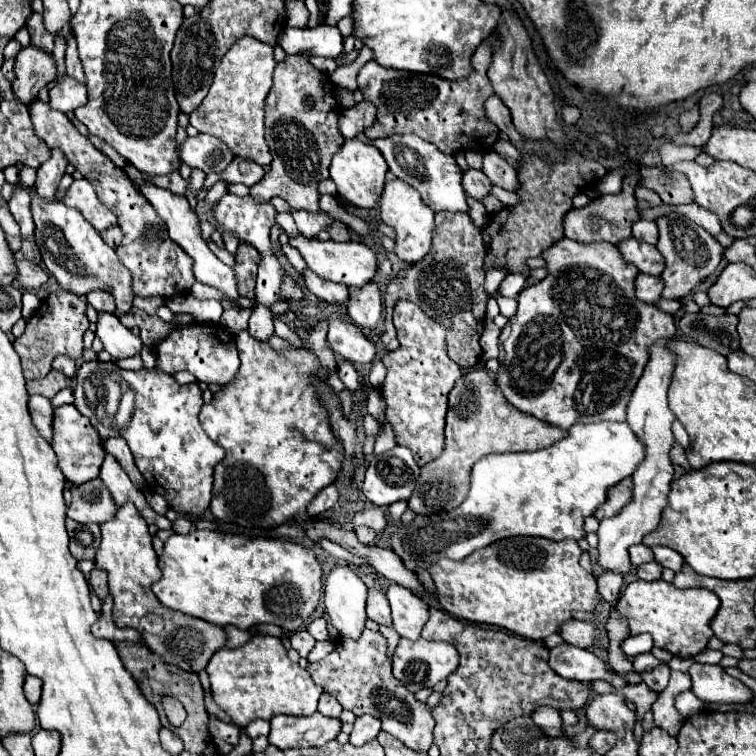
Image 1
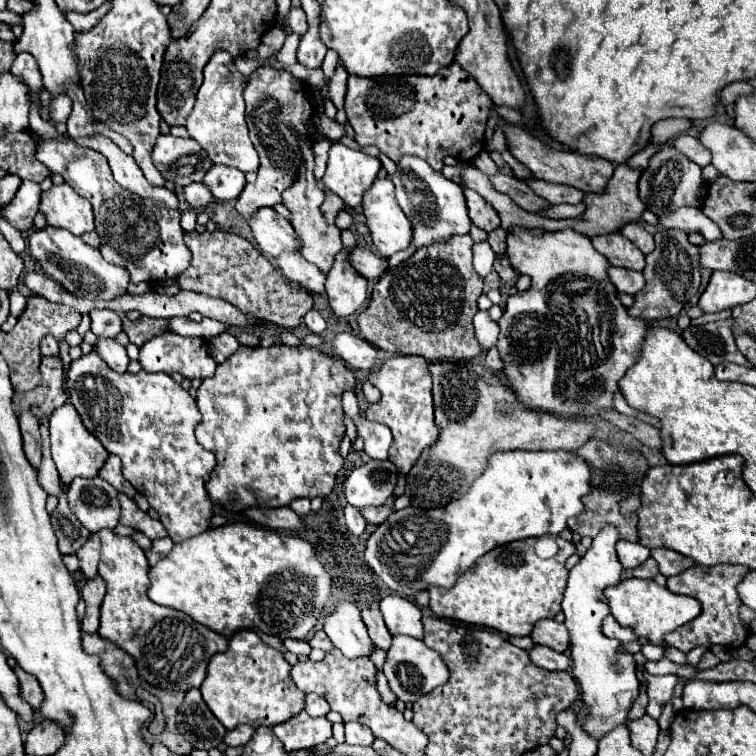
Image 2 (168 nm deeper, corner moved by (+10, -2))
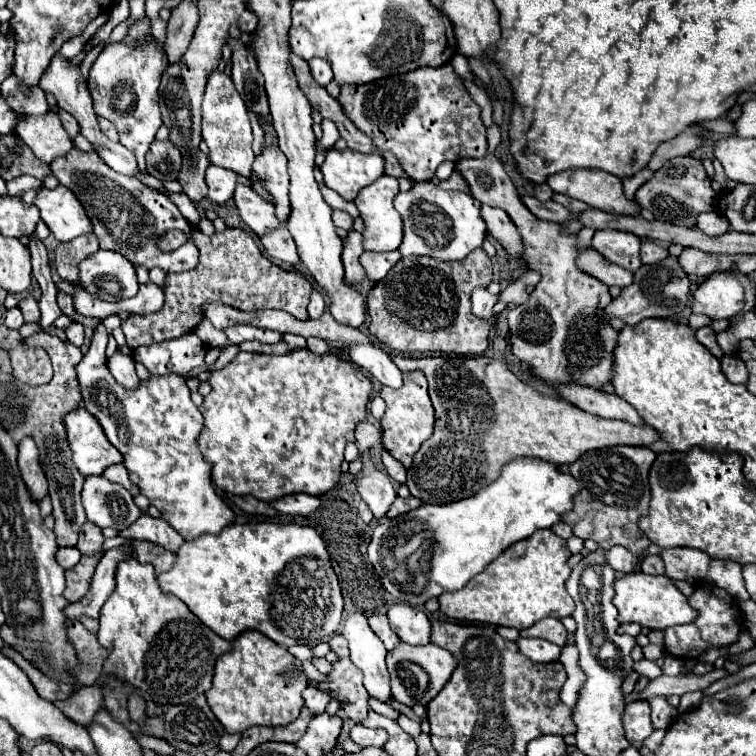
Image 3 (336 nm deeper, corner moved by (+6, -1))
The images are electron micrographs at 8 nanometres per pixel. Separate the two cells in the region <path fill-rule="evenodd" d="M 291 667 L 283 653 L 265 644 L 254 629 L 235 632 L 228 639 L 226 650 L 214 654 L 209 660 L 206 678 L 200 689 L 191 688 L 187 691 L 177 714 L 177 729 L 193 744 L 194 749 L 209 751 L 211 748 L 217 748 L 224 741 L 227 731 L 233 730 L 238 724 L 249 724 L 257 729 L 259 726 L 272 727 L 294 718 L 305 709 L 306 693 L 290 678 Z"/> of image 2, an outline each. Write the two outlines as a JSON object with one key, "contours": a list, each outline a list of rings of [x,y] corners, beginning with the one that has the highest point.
{"contours":[[[[254,629],[239,630],[228,639],[226,650],[214,654],[209,660],[200,692],[209,710],[226,730],[233,730],[238,724],[249,724],[255,729],[259,726],[272,727],[294,718],[305,709],[306,693],[303,693],[290,678],[291,667],[283,653],[265,644]]],[[[191,688],[191,690],[187,691],[185,700],[183,700],[183,704],[181,704],[178,711],[176,722],[177,729],[181,731],[185,739],[193,744],[194,749],[209,751],[211,748],[217,748],[224,741],[228,731],[209,710],[198,688]]]]}

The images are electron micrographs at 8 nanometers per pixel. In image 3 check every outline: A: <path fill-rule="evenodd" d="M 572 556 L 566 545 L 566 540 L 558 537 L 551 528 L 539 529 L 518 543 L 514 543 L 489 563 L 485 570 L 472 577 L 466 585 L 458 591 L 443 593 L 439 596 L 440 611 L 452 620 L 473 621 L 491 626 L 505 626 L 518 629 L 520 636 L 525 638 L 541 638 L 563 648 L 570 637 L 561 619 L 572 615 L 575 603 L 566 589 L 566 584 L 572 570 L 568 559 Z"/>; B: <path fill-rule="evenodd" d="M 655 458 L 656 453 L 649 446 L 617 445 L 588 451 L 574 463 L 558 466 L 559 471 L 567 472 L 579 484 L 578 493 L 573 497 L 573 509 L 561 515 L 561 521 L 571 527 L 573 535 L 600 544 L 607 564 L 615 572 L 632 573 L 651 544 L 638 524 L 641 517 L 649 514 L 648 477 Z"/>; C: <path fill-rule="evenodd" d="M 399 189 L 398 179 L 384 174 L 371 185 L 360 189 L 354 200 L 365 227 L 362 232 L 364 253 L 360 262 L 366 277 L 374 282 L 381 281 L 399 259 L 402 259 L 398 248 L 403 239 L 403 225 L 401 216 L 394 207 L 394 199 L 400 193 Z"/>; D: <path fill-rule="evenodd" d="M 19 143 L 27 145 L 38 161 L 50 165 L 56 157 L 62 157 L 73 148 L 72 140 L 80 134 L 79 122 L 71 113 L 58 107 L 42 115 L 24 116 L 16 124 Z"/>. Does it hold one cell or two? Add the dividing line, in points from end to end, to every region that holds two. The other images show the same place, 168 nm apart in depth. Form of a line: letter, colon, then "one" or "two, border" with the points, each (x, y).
A: two, border (559, 620), (553, 617), (545, 617), (519, 630)
B: two, border (604, 550), (610, 546), (622, 545), (640, 557)
C: two, border (397, 250), (380, 251), (364, 251)
D: two, border (55, 109), (64, 130), (72, 139)

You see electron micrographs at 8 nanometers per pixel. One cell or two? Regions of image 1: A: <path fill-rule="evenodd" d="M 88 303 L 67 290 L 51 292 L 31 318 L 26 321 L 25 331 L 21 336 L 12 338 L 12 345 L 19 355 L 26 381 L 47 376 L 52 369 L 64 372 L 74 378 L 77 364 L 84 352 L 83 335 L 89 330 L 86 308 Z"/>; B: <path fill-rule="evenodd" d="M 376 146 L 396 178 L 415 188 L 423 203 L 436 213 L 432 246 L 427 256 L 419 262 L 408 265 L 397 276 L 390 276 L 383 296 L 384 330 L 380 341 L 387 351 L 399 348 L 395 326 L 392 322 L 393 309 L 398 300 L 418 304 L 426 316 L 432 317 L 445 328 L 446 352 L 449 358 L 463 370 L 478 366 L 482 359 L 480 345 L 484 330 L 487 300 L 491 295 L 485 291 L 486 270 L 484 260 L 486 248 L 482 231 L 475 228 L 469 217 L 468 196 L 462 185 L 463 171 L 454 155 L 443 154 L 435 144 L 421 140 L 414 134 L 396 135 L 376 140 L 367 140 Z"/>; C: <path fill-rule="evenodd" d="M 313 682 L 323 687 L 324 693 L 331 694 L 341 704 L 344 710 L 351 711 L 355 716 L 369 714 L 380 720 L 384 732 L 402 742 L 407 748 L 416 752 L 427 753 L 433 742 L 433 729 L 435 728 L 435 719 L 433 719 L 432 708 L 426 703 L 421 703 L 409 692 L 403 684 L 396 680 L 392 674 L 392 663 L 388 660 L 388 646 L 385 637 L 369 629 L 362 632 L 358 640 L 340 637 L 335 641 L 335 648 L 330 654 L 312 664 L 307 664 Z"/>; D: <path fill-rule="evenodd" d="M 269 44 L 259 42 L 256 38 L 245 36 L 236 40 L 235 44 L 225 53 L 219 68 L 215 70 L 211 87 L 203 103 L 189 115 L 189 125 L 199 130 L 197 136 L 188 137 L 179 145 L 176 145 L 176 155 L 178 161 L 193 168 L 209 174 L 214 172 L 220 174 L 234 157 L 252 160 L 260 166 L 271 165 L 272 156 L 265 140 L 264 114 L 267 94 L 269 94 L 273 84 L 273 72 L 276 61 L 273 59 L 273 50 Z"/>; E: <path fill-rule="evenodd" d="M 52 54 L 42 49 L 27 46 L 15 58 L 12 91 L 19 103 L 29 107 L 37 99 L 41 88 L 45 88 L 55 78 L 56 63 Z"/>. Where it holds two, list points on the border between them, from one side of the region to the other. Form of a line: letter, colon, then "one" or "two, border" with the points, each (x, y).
A: two, border (77, 362), (66, 354), (59, 354), (51, 362), (52, 368)
B: two, border (436, 213), (443, 210), (467, 213)
C: one
D: two, border (199, 133), (208, 133), (219, 139), (234, 156)
E: one

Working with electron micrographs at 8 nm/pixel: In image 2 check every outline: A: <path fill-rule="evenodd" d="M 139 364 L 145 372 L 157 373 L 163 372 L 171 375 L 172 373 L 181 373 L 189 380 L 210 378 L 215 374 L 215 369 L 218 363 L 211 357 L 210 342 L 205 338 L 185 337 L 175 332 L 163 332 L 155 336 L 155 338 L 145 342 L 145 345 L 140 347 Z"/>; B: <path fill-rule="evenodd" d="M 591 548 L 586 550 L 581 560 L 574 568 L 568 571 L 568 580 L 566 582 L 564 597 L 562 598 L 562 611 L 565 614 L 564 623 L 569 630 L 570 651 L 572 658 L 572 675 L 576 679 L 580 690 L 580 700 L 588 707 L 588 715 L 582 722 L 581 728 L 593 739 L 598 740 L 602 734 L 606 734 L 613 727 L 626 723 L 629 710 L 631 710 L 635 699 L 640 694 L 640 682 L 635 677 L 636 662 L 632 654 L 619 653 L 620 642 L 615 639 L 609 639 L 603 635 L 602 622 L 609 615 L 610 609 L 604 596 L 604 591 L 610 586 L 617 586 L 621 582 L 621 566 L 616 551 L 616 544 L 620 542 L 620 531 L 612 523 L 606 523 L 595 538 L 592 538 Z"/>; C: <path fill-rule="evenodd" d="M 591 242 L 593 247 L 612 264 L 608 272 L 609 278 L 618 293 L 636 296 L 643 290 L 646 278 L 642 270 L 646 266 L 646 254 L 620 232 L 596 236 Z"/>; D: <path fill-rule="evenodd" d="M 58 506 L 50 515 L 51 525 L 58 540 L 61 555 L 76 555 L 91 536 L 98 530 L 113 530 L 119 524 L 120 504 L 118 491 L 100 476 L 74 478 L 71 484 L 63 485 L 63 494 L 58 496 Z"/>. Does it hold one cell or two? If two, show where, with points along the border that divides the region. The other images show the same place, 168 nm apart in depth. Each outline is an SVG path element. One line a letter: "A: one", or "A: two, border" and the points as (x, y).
A: one
B: one
C: two, border (612, 267), (620, 266), (641, 271)
D: two, border (67, 486), (65, 489), (65, 499), (70, 511), (91, 532)

